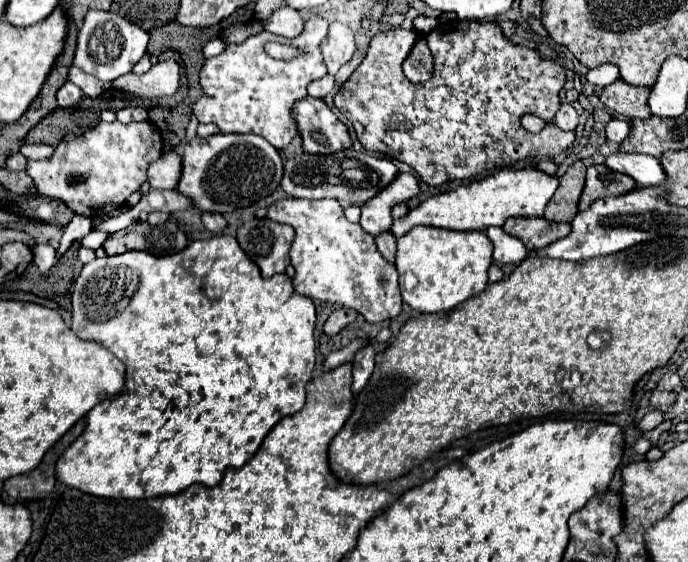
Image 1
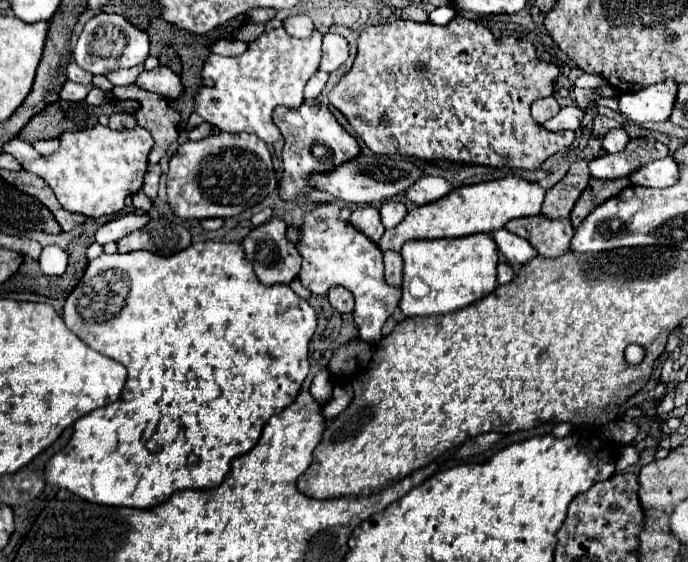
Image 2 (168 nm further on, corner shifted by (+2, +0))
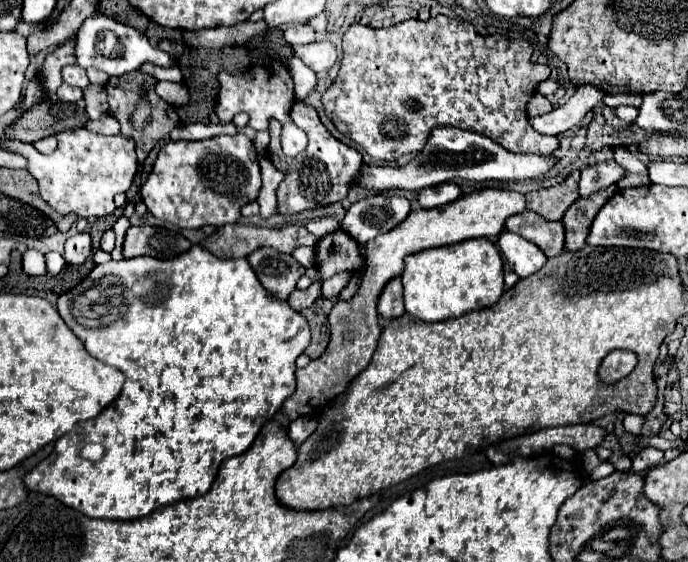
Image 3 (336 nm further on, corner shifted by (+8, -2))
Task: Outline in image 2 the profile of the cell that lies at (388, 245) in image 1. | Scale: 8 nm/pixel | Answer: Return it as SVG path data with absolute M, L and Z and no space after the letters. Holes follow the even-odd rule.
M384 252L384 278L388 286L402 288L402 256L396 252Z

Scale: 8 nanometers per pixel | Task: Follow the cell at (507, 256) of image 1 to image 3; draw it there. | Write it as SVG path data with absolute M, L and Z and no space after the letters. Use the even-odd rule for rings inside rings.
M502 232L498 236L498 248L502 256L506 258L508 266L522 278L530 276L536 270L540 270L546 264L546 256L538 246L524 240L522 236L516 236L512 232Z

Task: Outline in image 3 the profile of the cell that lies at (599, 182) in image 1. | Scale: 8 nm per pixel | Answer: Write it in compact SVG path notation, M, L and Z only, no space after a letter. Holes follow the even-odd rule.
M612 184L604 190L594 192L588 198L578 198L564 214L562 222L566 228L566 250L580 250L586 244L588 228L598 214L598 210L618 192L618 186Z

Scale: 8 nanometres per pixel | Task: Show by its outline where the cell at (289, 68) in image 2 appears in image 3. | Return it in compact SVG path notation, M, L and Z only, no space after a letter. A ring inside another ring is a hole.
M266 58L264 62L248 68L246 72L240 72L240 74L220 72L218 82L220 82L220 92L214 98L214 102L216 102L214 114L218 116L220 124L230 124L238 112L246 112L250 116L246 126L256 132L264 132L264 130L268 130L268 120L276 118L282 124L284 154L296 156L302 150L306 150L306 142L308 142L306 134L290 118L290 110L294 104L294 80L282 62Z

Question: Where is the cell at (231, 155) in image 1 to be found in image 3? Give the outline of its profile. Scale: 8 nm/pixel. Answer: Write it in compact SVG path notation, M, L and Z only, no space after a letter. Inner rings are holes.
M222 134L210 140L166 144L142 186L142 200L152 216L178 224L180 228L202 228L206 224L224 226L240 218L240 208L254 202L260 188L262 178L252 140L244 134ZM182 202L188 202L194 208L194 214L188 220L176 218L176 208Z

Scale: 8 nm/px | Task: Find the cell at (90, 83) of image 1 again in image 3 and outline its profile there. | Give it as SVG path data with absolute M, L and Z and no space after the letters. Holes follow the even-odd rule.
M72 64L72 66L64 66L62 68L62 78L66 84L70 86L78 86L78 88L86 88L90 82L88 82L88 76L86 76L86 70L82 70L80 66Z

